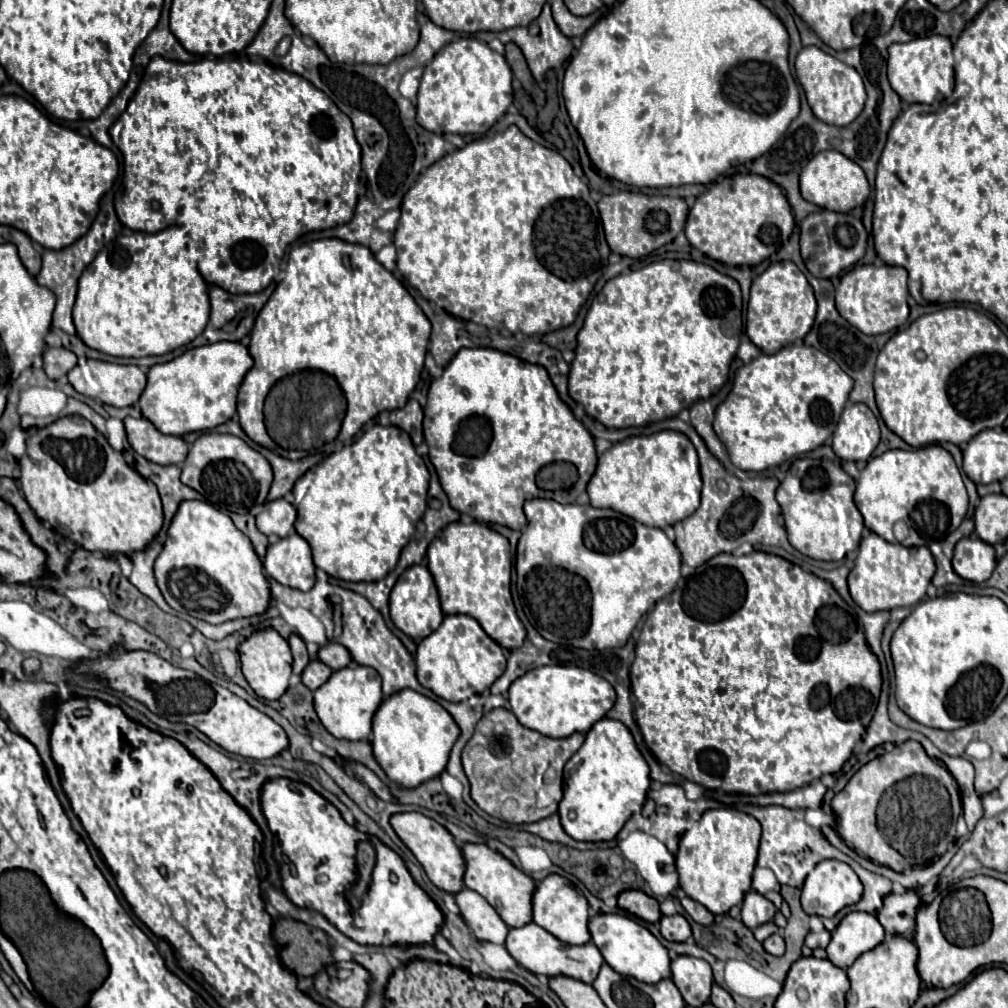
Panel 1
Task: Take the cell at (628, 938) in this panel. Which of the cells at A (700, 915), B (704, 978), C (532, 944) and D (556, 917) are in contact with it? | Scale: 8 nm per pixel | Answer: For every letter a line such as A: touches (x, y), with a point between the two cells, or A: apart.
A: apart
B: touches (669, 966)
C: touches (598, 949)
D: touches (587, 928)

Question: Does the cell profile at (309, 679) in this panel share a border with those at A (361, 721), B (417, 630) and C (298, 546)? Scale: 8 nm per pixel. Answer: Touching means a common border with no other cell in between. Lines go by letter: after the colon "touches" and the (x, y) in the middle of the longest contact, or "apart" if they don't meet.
A: touches (324, 682)
B: apart
C: apart

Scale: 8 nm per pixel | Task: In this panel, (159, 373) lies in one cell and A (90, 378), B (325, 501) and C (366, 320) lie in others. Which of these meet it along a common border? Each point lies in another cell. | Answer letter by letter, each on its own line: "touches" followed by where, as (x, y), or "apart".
A: touches (144, 388)
B: apart
C: touches (248, 370)

